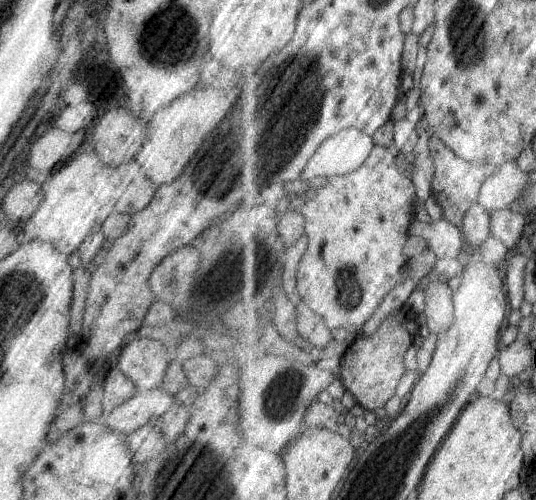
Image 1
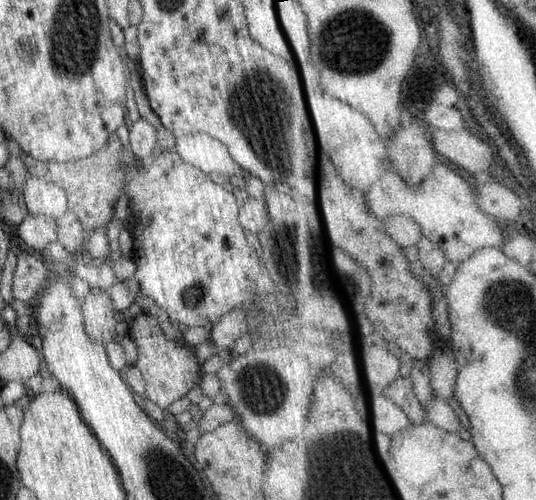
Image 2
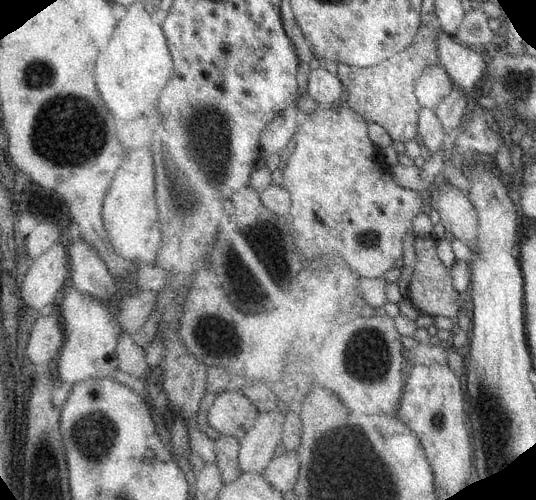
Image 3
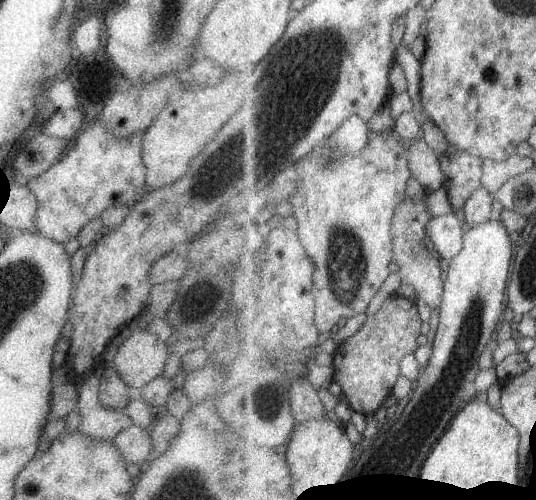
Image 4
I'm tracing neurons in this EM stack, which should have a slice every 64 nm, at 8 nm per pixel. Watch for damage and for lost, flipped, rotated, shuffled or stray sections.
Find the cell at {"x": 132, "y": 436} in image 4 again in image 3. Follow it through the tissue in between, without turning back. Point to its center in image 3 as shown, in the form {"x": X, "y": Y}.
{"x": 281, "y": 473}

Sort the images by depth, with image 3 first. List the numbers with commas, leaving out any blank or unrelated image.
3, 2, 1, 4

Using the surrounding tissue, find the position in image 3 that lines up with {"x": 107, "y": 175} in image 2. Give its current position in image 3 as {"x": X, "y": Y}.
{"x": 369, "y": 93}

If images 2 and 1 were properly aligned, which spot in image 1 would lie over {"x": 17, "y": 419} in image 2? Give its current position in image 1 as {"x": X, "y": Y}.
{"x": 522, "y": 420}

